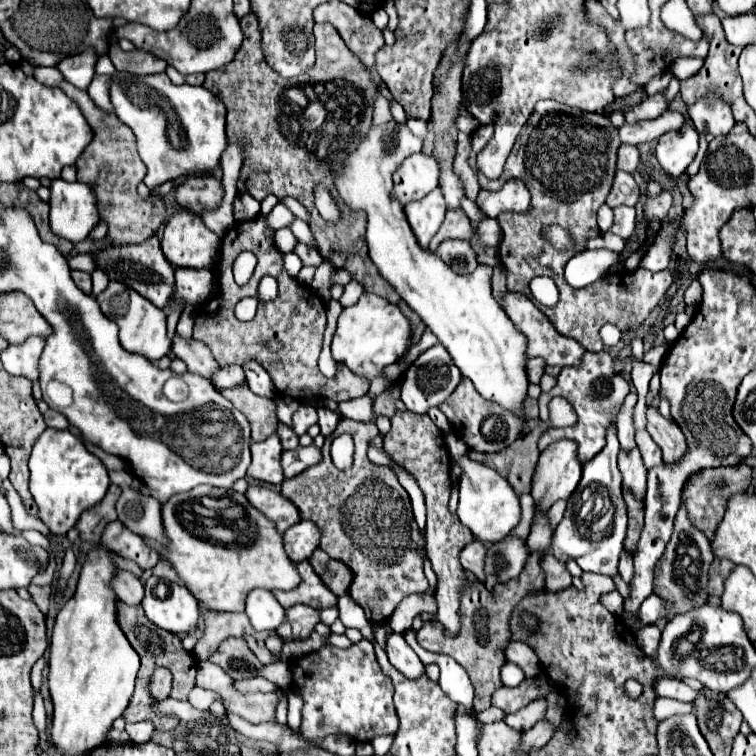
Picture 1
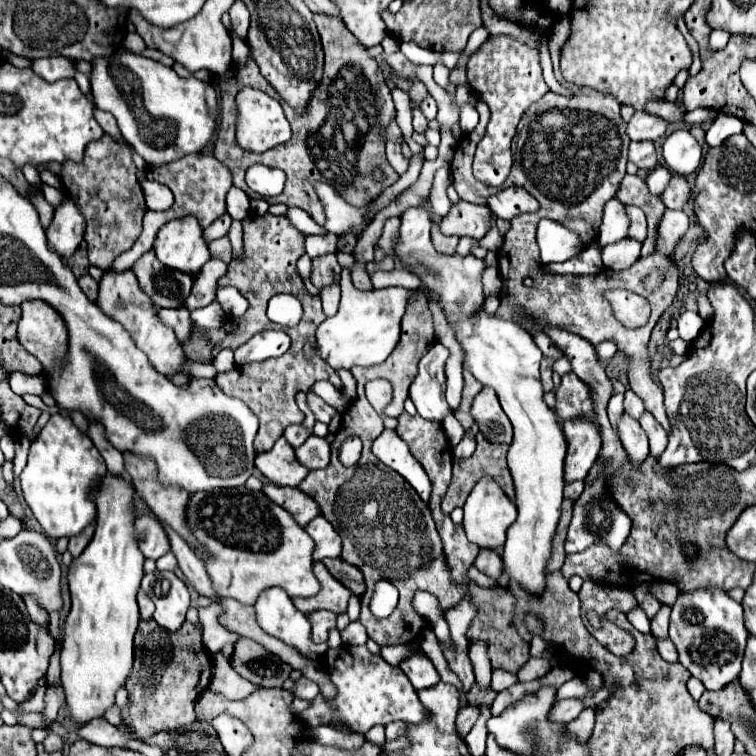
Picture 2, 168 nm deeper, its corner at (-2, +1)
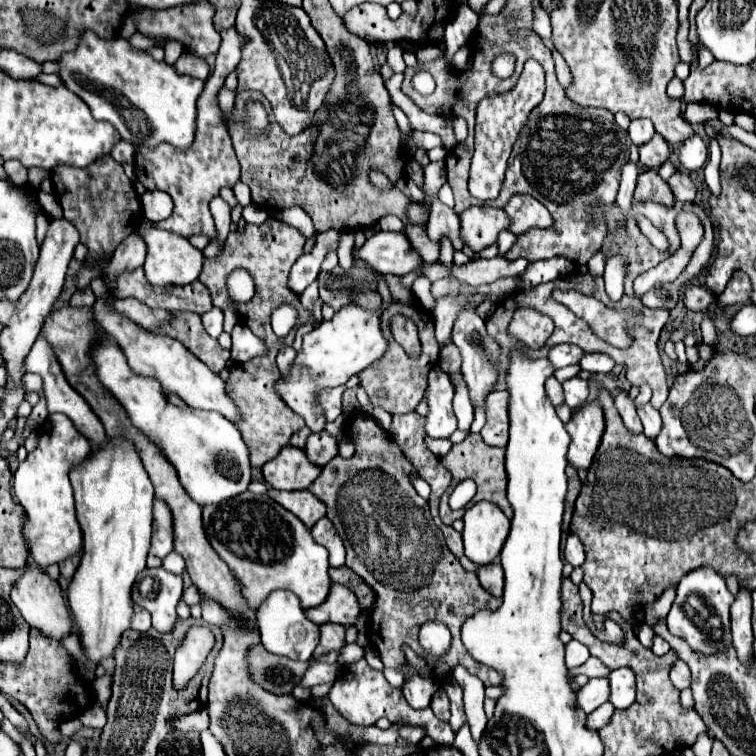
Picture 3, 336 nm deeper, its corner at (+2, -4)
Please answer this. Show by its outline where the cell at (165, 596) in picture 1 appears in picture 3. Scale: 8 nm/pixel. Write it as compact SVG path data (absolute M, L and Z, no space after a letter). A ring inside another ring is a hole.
M144 569L132 585L132 603L150 611L152 627L160 633L174 629L176 605L182 597L182 577L166 569Z

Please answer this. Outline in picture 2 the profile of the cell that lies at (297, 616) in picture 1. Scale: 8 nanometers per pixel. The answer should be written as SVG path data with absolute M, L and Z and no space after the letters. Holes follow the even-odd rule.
M316 610L308 614L308 620L312 624L312 642L320 644L328 640L328 630L336 626L336 614L328 610Z

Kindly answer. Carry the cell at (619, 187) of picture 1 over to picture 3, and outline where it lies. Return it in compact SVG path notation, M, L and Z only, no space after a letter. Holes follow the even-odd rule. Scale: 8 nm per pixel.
M646 169L638 175L634 197L636 199L656 199L656 203L664 203L666 207L672 207L672 201L674 201L670 185L654 169Z

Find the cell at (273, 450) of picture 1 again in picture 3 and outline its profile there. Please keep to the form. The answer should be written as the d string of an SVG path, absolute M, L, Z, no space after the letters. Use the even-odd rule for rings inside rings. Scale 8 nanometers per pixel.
M284 447L280 455L262 467L264 479L274 489L308 489L320 475L322 467L314 465L304 449Z

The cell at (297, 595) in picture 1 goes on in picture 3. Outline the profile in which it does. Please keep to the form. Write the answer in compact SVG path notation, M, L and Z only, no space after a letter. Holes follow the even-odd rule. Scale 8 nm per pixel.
M334 583L328 599L320 607L306 609L306 615L316 625L338 623L338 625L348 627L348 625L354 625L358 621L360 605L358 605L356 595L348 587Z

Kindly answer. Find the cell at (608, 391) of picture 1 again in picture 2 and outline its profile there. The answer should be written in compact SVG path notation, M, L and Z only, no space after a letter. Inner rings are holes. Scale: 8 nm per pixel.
M574 372L562 376L562 384L556 392L554 412L562 422L572 418L594 420L594 402L592 402L590 388Z

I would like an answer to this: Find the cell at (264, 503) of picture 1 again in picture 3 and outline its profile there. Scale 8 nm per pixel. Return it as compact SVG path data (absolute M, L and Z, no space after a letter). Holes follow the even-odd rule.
M268 489L268 495L284 505L288 511L292 511L296 517L302 519L306 527L312 527L318 519L326 515L326 503L320 501L316 495L310 491L278 491L278 489Z

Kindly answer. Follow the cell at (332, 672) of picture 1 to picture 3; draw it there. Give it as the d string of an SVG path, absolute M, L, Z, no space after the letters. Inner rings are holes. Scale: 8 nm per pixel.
M366 659L354 663L354 665L348 665L340 671L332 691L330 691L330 703L334 705L334 709L352 725L358 725L358 727L370 727L374 725L380 717L388 717L392 723L398 723L398 721L406 721L408 725L422 725L426 729L426 733L440 745L452 745L454 741L454 731L450 729L450 725L446 721L440 721L432 709L422 709L422 711L416 711L412 707L408 707L404 695L400 693L400 689L392 687L384 673L382 671L376 671L372 667L368 667Z

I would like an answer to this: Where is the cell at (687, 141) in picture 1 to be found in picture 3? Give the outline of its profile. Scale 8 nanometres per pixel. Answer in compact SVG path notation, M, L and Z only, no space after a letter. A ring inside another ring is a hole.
M692 135L678 147L678 167L684 171L700 169L708 159L708 145L700 135Z

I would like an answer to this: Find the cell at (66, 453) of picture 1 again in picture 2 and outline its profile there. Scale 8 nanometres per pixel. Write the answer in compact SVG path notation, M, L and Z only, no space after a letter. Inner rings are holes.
M52 414L48 424L38 434L38 440L32 442L30 454L28 454L28 464L22 470L22 474L20 474L24 500L30 506L30 510L34 512L34 516L40 522L40 526L42 526L46 536L50 536L50 538L62 538L62 536L70 538L70 536L76 536L78 532L82 532L96 518L96 504L92 502L90 494L92 494L92 490L96 486L96 480L102 478L104 474L106 474L104 458L100 456L100 452L96 450L92 440L86 434L82 434L72 424L70 418L64 418L60 414Z

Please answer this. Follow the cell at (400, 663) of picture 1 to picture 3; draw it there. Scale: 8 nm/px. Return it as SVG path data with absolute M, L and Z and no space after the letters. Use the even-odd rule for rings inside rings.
M414 675L412 679L408 679L402 689L412 709L426 709L436 691L438 691L438 683L434 679L420 679L420 675Z

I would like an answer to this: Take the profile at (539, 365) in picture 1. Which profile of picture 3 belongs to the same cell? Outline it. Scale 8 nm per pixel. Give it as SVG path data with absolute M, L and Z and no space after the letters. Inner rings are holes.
M550 377L548 381L546 381L546 395L550 397L550 401L558 407L558 405L562 405L564 403L564 395L562 395L562 385L560 385L560 381L556 379L556 377Z

